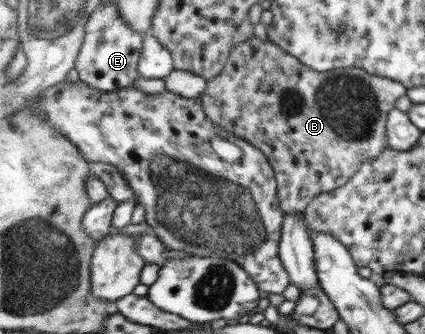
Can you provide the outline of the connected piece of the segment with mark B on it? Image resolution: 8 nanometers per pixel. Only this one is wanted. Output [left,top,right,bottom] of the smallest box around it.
[202,35,408,214]

